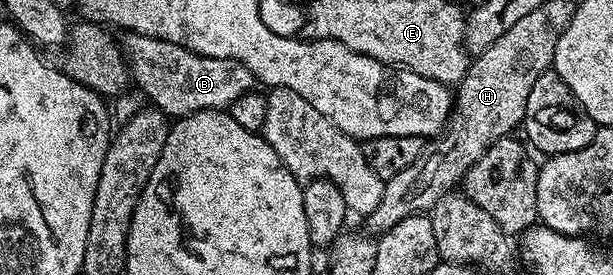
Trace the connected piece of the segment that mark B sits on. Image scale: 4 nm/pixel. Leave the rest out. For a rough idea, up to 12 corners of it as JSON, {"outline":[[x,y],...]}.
{"outline":[[127,32],[133,84],[167,118],[255,88],[232,59]]}

